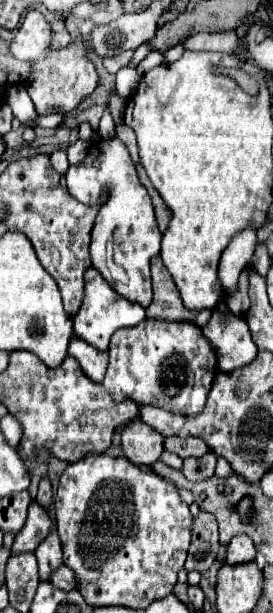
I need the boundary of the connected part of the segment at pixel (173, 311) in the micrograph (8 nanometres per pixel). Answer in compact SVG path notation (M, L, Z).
M155 257L151 261L151 275L153 275L153 303L147 307L147 317L151 319L165 319L165 321L185 321L197 327L203 327L211 315L207 309L205 313L193 313L181 301L179 289L175 287L173 277L165 269L163 261Z

